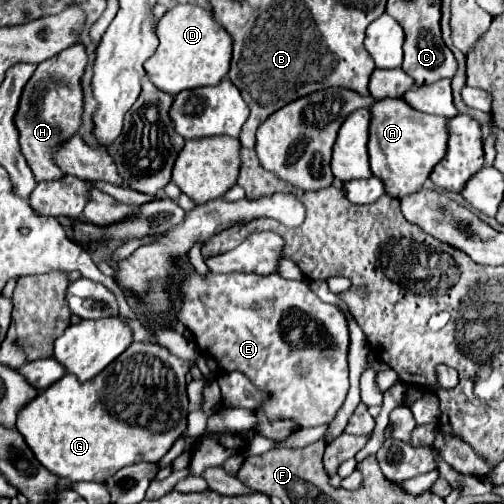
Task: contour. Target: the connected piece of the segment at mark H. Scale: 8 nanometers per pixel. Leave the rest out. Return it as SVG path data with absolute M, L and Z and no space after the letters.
M75 44L73 48L63 50L59 56L53 56L41 62L25 84L19 108L15 114L15 126L19 130L21 152L31 166L31 172L37 182L59 180L65 174L57 168L53 160L53 152L59 150L71 136L79 134L81 116L83 116L83 88L81 78L87 66L87 52L83 44Z

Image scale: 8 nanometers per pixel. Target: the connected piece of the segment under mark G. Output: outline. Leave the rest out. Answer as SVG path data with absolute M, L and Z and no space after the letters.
M133 342L127 352L111 362L99 376L95 376L95 380L79 384L75 376L65 374L59 382L41 392L19 412L17 430L23 434L27 446L31 446L35 458L59 478L67 478L71 482L105 482L123 466L135 462L159 462L183 434L189 412L185 392L185 376L189 370L189 362L173 356L163 346Z

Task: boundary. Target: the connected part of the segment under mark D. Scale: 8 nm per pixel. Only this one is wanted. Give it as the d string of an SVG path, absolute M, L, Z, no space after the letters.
M179 4L171 8L159 22L157 22L157 36L159 36L159 48L155 56L151 56L145 64L145 72L149 80L163 92L179 94L181 90L191 90L199 86L215 86L221 82L221 78L229 72L231 62L231 34L225 32L225 28L215 22L213 12L207 8L201 8L197 4Z

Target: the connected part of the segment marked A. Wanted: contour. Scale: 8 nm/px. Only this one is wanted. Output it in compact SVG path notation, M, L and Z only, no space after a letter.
M403 98L379 100L373 104L371 114L369 160L373 176L379 176L379 180L383 180L385 192L393 198L403 198L417 192L429 178L435 164L447 154L447 118L421 114Z

